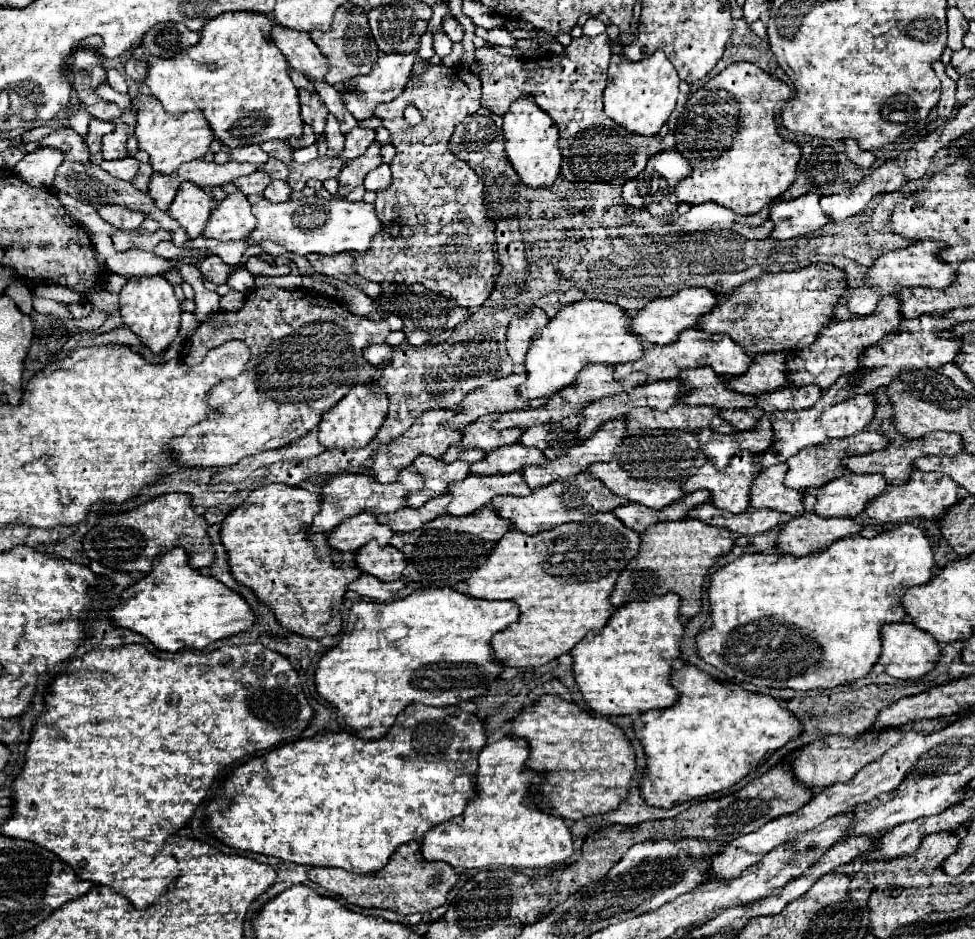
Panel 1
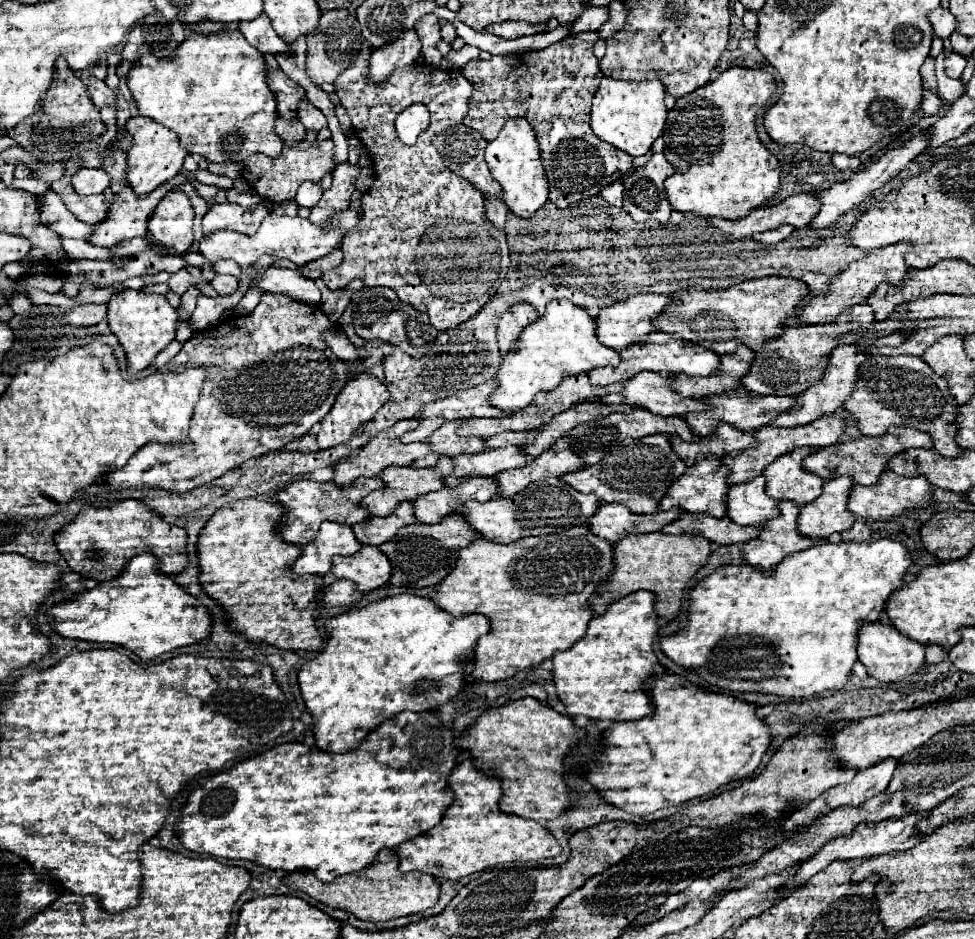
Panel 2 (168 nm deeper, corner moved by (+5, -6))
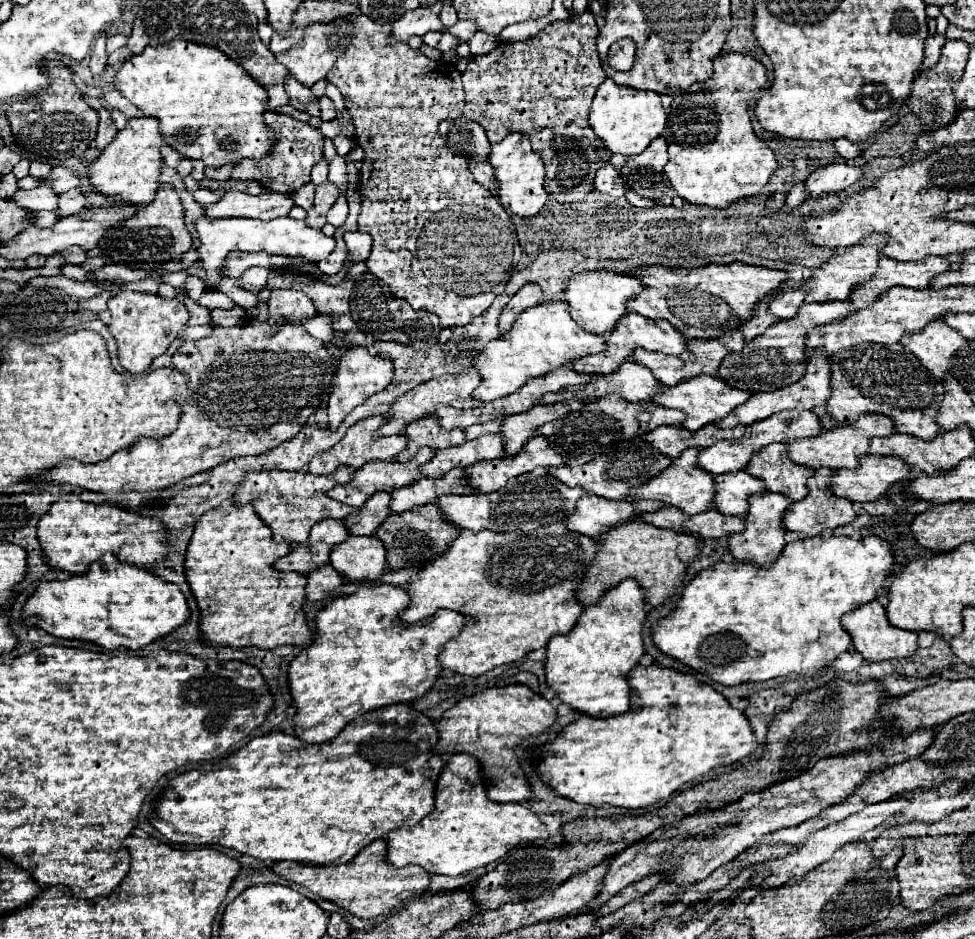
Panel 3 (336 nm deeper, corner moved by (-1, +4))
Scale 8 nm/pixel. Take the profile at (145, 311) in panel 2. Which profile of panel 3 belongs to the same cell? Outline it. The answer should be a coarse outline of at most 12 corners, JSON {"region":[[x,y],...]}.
{"region":[[121,290],[107,328],[145,372],[189,320],[183,302]]}

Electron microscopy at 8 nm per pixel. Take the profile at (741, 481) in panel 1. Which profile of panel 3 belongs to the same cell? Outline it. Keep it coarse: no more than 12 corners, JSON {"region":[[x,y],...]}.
{"region":[[699,448],[631,490],[683,514],[713,508],[713,476],[697,468]]}

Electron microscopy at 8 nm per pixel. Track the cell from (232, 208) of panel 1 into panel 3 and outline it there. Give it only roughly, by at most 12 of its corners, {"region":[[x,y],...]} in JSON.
{"region":[[227,192],[205,206],[209,218],[287,216],[289,194]]}

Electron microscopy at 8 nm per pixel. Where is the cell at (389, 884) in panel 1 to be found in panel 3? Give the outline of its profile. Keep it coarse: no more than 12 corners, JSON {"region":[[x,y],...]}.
{"region":[[385,840],[341,866],[271,870],[371,920],[423,896],[421,866],[389,866]]}

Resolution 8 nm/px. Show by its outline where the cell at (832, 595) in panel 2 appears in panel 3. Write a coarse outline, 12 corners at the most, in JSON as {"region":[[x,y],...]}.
{"region":[[803,538],[717,562],[653,626],[723,686],[815,672],[891,544]]}

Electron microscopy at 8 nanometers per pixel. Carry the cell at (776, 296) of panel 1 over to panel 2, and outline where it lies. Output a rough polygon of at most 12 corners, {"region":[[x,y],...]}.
{"region":[[757,278],[673,294],[653,324],[721,356],[785,328],[809,286]]}

